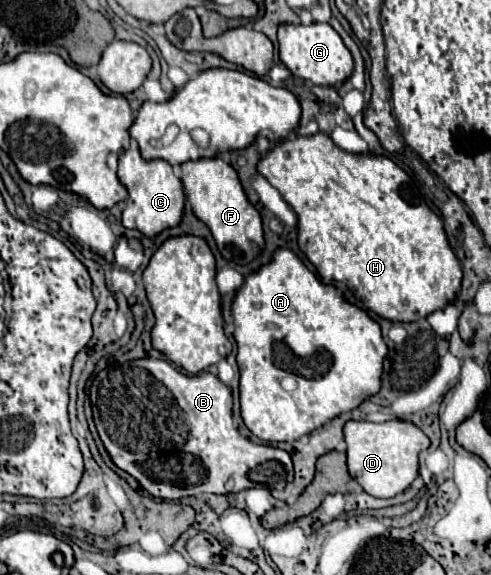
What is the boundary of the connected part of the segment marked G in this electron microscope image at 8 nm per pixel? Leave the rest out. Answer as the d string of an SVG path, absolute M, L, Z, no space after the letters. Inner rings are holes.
M329 24L279 26L279 58L295 78L309 80L315 86L335 86L353 74L353 56L339 34Z

